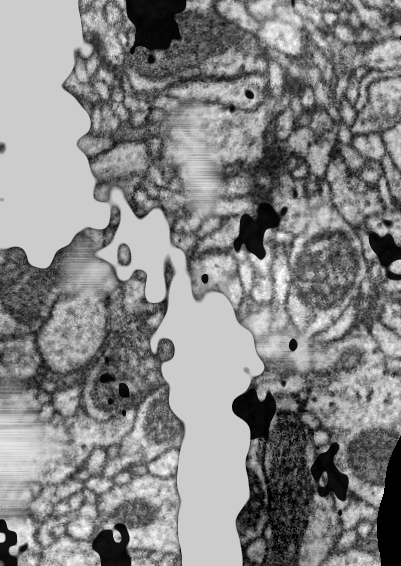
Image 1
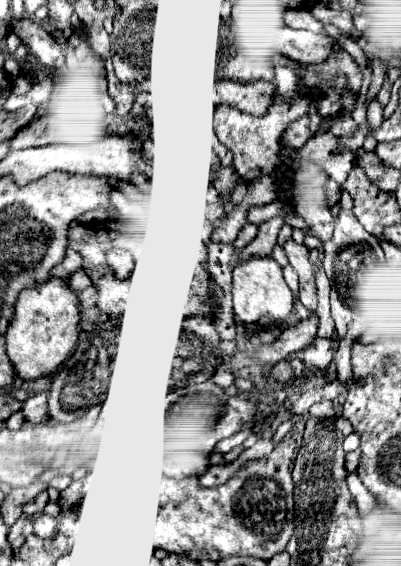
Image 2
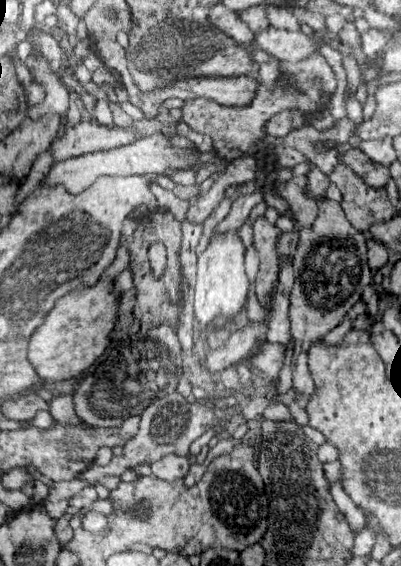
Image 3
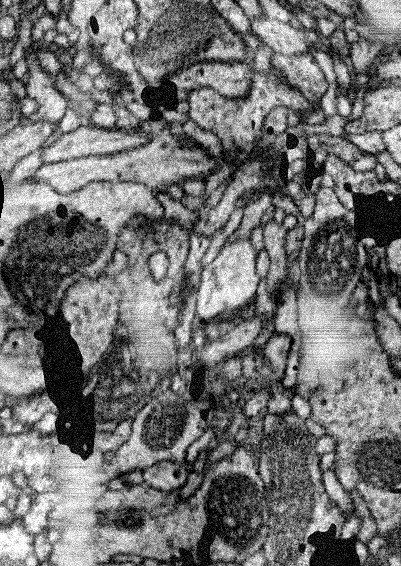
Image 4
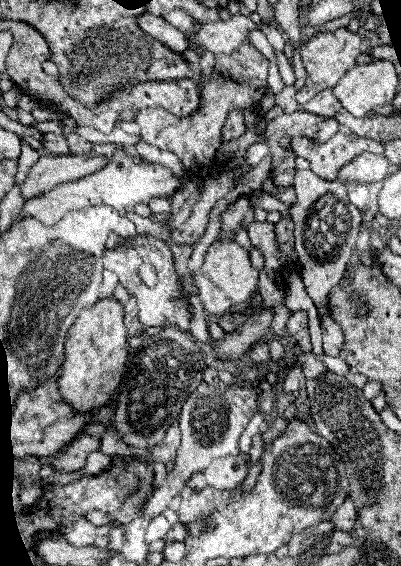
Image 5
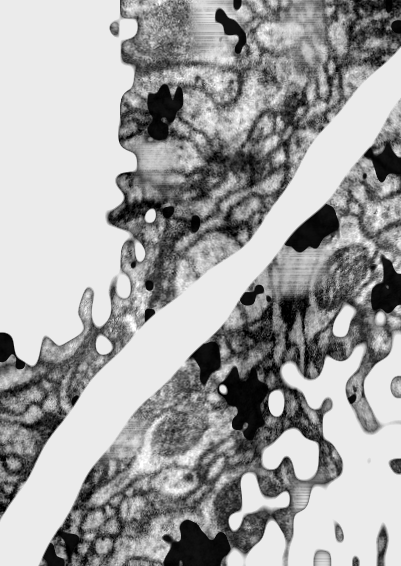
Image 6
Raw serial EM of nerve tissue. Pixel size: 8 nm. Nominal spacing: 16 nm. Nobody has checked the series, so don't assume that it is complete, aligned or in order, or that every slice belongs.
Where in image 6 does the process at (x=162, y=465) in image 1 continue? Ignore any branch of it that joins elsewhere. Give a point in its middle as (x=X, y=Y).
(x=174, y=483)

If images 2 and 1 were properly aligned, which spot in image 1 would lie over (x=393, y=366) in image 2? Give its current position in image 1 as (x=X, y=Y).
(x=358, y=364)

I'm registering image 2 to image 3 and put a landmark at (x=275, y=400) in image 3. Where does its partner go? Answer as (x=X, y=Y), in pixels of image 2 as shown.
(x=321, y=394)

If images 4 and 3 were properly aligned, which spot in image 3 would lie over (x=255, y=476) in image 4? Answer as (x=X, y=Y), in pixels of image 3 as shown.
(x=254, y=471)

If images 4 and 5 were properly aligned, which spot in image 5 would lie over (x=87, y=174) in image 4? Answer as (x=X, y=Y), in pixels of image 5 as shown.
(x=62, y=202)

